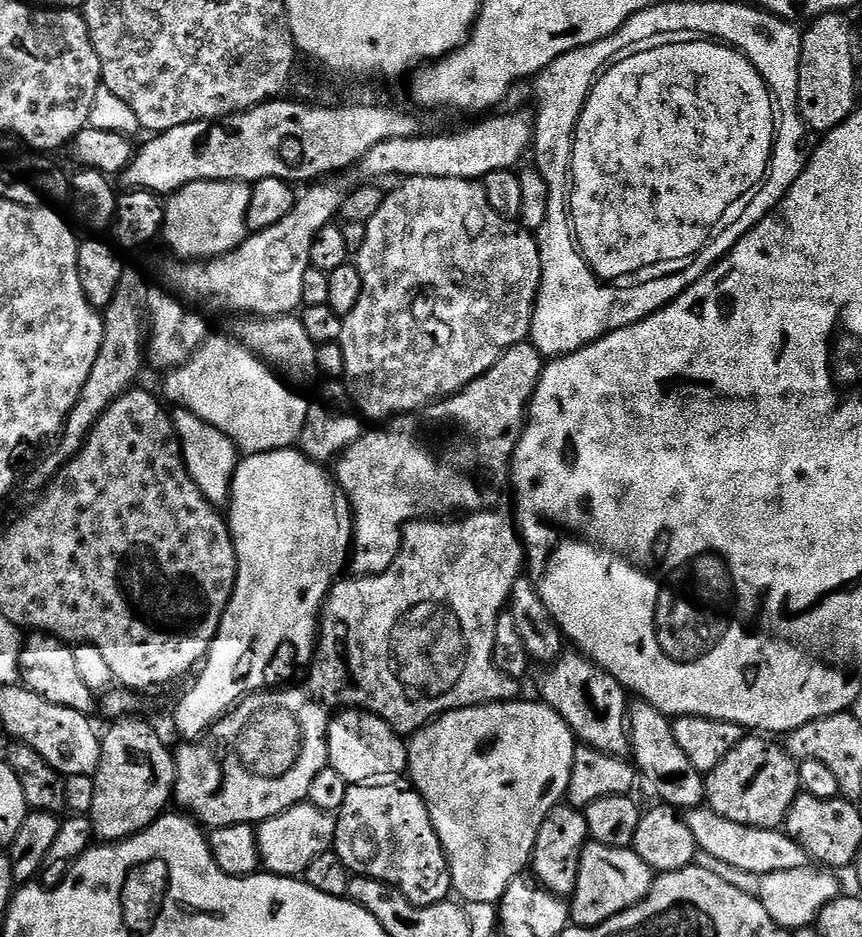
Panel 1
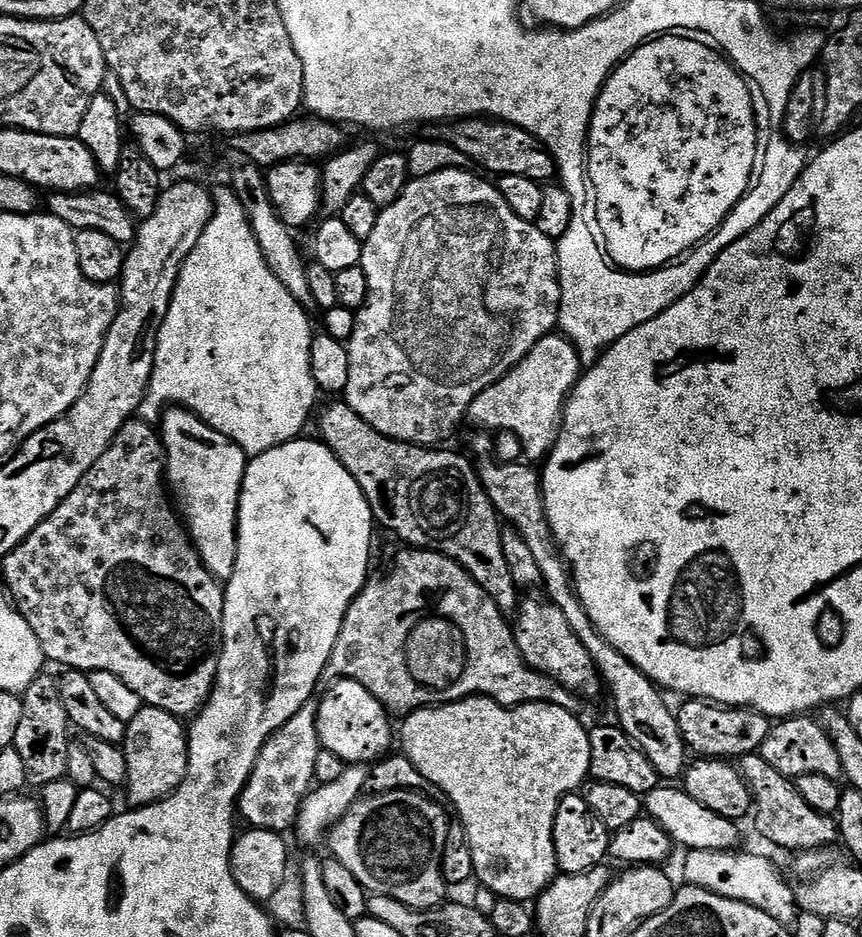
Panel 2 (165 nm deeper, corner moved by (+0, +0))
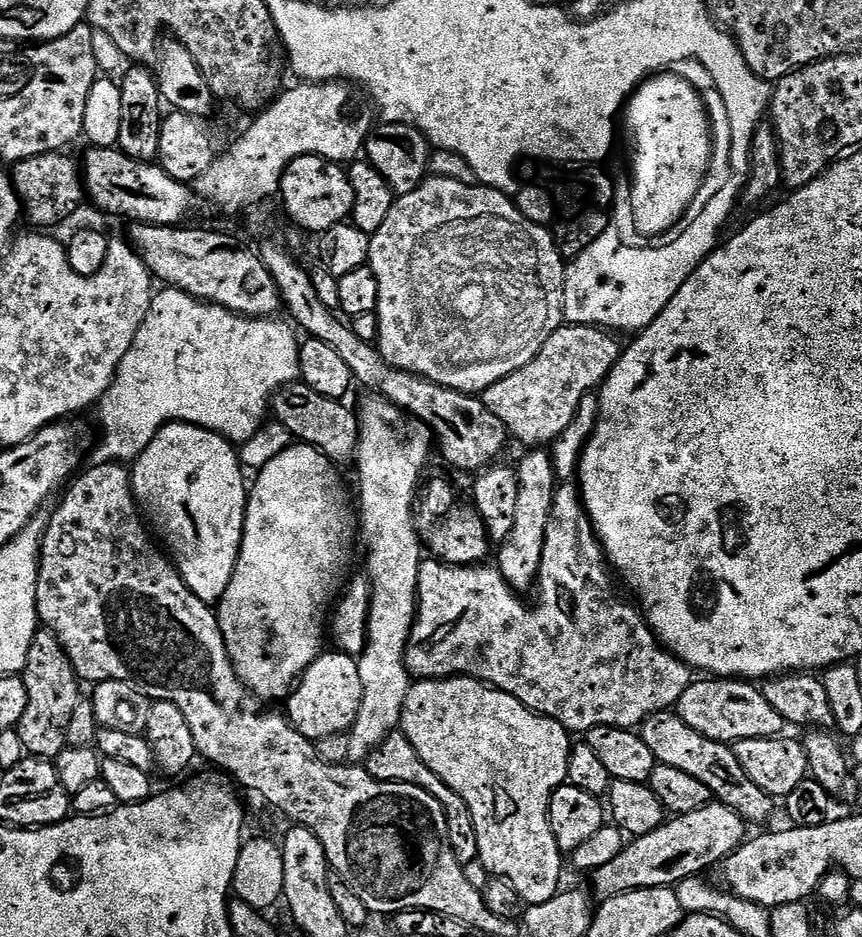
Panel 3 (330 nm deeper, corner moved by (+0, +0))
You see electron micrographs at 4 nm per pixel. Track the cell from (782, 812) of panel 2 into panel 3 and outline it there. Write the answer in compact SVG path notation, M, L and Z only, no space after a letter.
M671 711L653 712L644 721L639 734L646 746L654 750L657 764L674 766L674 770L694 774L694 778L705 783L719 803L733 808L749 825L764 824L771 818L774 797L762 790L762 786L758 786L758 782L754 782L754 778L750 778L750 774L742 768L742 762L736 757L735 747L714 742L698 734L698 730L690 730L684 719Z

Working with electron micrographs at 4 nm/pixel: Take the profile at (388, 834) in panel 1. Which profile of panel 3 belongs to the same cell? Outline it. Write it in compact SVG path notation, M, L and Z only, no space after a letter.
M399 730L393 732L376 747L375 751L370 752L366 767L370 775L382 782L393 780L399 784L413 784L426 790L432 796L436 796L440 805L444 807L444 813L448 815L450 846L458 858L458 862L465 865L480 858L478 834L474 830L474 818L470 814L470 806L466 806L466 802L462 802L462 794L454 794L454 790L450 790L450 786L446 786L446 782L442 782L442 778L438 778L438 774L434 774L434 770L430 770L430 766L426 766L426 762L422 762L418 750L414 750L414 746L404 737L403 732Z

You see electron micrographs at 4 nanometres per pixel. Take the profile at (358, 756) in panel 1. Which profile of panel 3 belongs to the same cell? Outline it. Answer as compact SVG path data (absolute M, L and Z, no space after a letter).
M339 650L321 652L296 681L287 704L287 719L308 740L315 742L330 734L347 733L358 718L358 706L362 706L362 674L358 674L357 657Z

